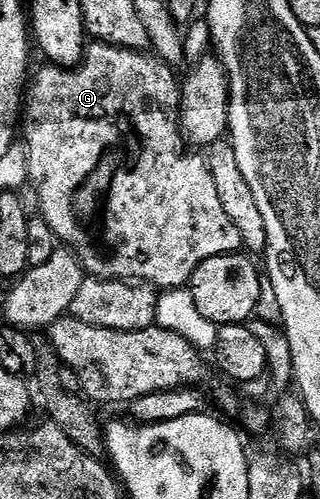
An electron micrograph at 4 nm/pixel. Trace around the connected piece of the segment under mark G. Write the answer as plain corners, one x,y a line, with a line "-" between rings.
91,43
83,54
82,65
74,69
61,69
57,65
48,64
46,68
36,77
34,74
25,93
25,120
21,129
22,132
27,132
25,146
30,180
39,188
38,212
47,220
49,227
53,227
60,242
74,250
90,276
115,281
134,279
139,283
150,283
159,291
182,289
190,282
193,271
197,271
197,267
205,263
205,259
237,253
243,249
241,231
237,231
237,223
233,223
233,219
225,215
225,207
221,207
221,198
217,195
217,186
213,184
213,175
206,156
199,151
187,153
189,145
177,116
181,105
181,81
180,78
175,78
176,70
172,66
166,65
147,51
122,49
120,45

